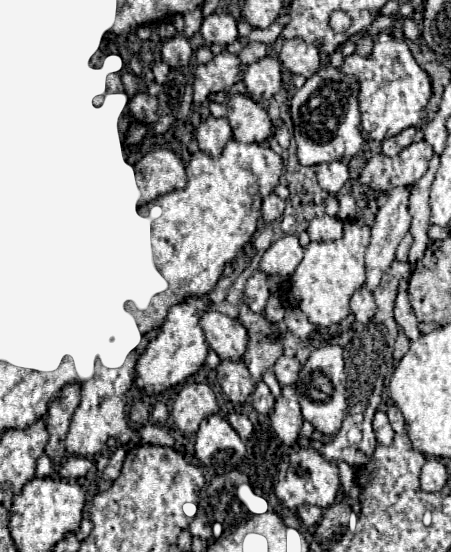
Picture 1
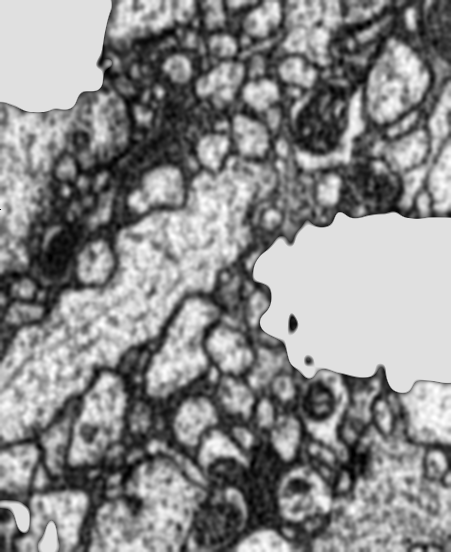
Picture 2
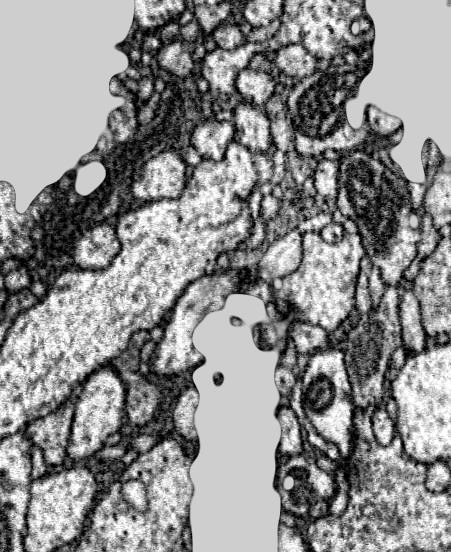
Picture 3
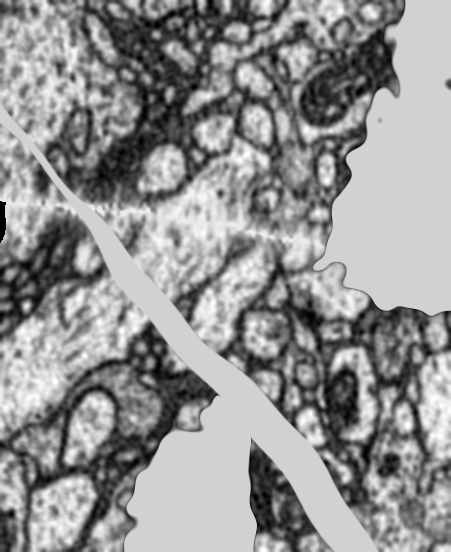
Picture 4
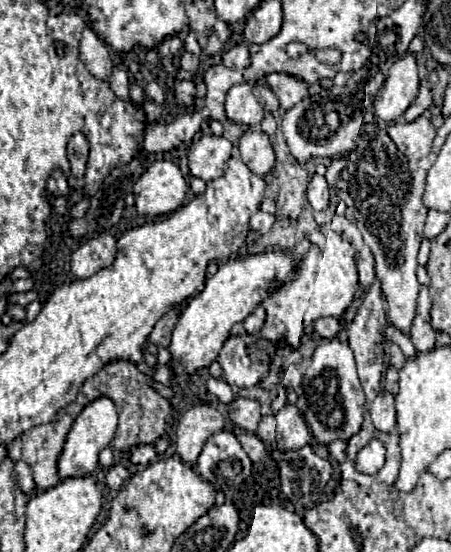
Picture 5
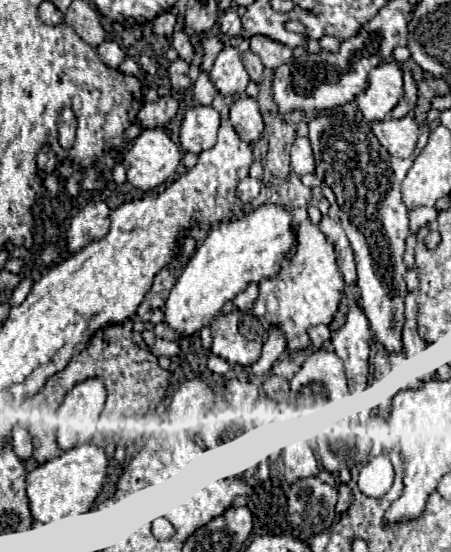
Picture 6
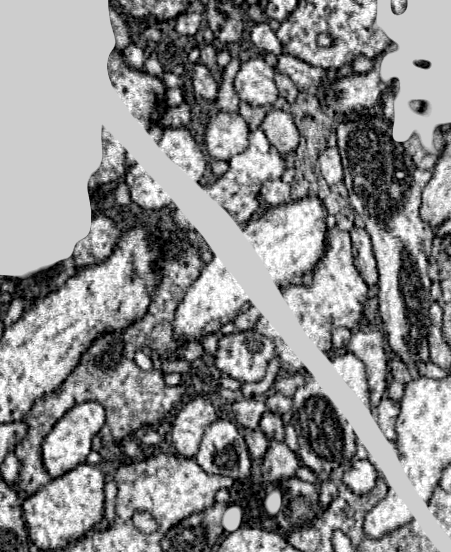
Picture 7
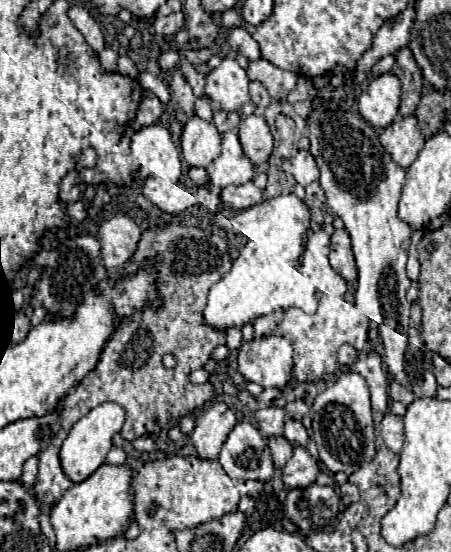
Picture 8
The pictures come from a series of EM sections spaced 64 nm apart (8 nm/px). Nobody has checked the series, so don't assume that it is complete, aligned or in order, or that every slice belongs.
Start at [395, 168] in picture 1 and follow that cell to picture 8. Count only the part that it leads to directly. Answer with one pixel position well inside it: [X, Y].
[403, 139]

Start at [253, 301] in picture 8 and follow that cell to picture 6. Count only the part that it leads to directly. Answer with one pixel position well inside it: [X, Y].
[248, 250]

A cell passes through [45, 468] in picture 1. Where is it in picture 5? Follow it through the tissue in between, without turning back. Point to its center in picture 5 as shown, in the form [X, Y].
[25, 475]

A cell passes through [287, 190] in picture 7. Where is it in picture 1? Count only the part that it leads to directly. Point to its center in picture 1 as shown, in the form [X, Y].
[273, 207]

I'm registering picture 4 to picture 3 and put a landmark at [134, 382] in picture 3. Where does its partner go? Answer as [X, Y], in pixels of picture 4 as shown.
[128, 393]

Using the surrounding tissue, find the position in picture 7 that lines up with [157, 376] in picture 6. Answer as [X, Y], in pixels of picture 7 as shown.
[159, 396]

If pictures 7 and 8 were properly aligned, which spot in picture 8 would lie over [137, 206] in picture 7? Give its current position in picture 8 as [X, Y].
[157, 208]

